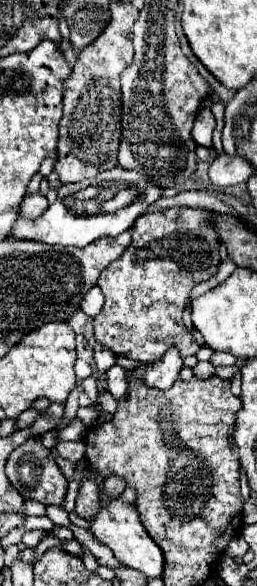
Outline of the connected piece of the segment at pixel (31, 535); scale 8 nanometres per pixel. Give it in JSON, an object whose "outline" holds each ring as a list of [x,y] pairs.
{"outline":[[[29,530],[23,534],[23,542],[27,548],[35,548],[45,538],[45,530]]]}

